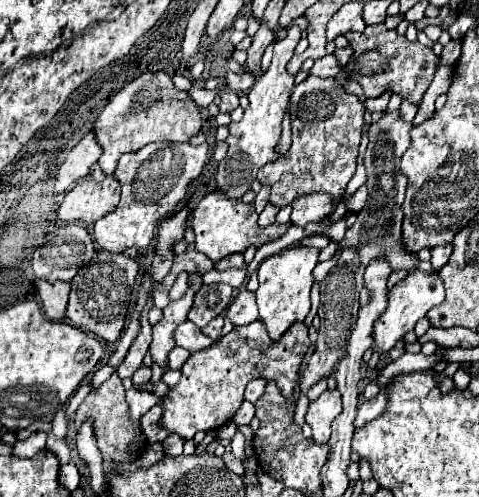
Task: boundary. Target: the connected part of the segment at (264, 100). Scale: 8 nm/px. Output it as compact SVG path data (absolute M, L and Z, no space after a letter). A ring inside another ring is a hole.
M292 25L282 41L274 41L272 63L266 69L266 73L260 75L256 83L252 85L248 93L250 105L248 109L244 109L244 117L238 123L232 121L228 125L230 127L230 135L226 139L228 155L218 165L216 187L222 193L226 193L226 197L232 201L238 201L246 191L250 191L250 185L256 179L256 173L264 163L272 163L280 157L276 153L276 147L278 147L280 133L282 133L282 117L288 109L288 99L294 89L294 75L286 73L286 63L294 55L294 47L298 45L298 41L300 41L298 25Z

